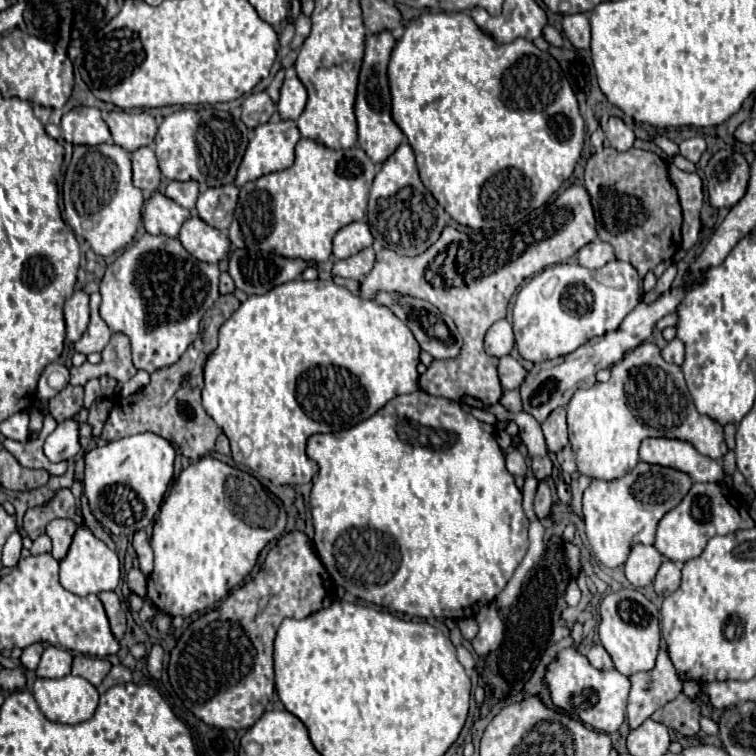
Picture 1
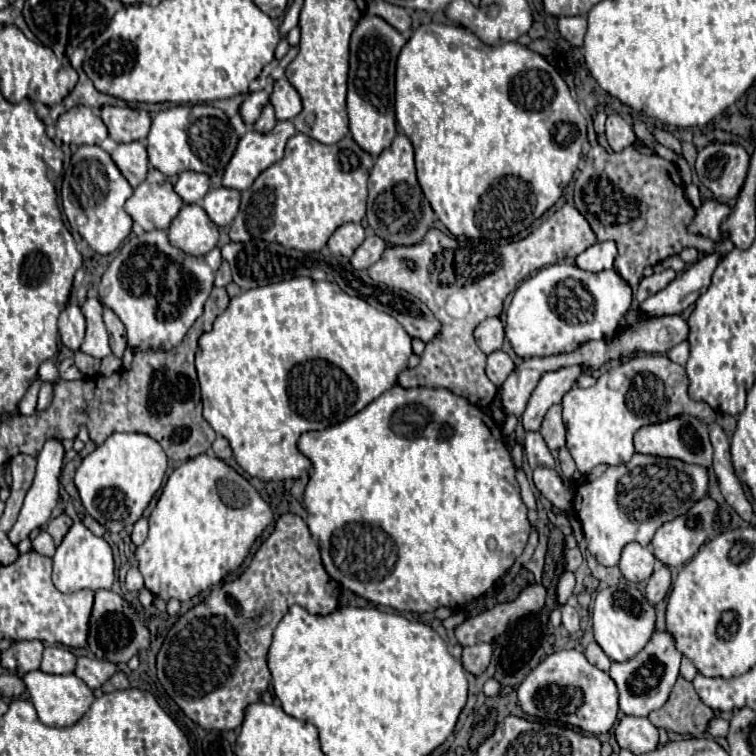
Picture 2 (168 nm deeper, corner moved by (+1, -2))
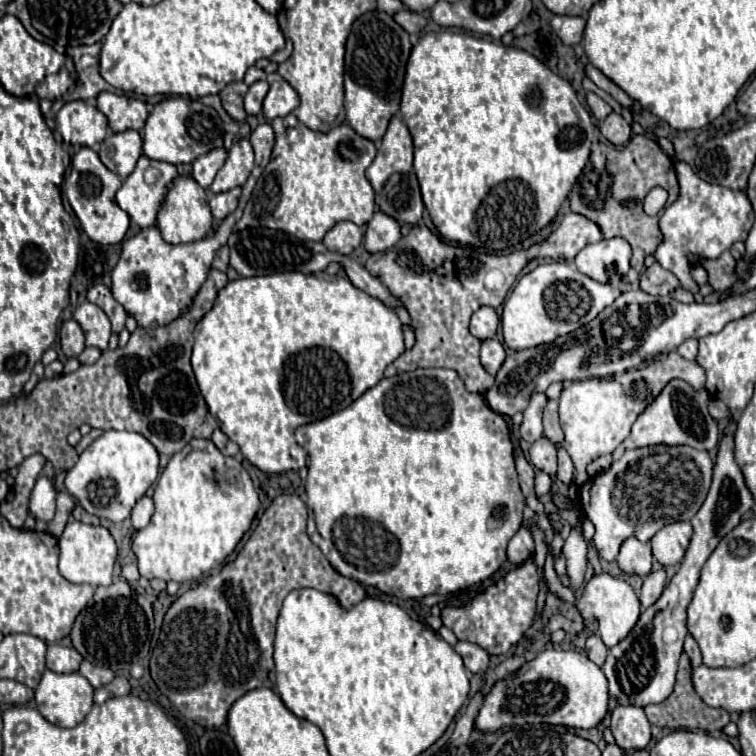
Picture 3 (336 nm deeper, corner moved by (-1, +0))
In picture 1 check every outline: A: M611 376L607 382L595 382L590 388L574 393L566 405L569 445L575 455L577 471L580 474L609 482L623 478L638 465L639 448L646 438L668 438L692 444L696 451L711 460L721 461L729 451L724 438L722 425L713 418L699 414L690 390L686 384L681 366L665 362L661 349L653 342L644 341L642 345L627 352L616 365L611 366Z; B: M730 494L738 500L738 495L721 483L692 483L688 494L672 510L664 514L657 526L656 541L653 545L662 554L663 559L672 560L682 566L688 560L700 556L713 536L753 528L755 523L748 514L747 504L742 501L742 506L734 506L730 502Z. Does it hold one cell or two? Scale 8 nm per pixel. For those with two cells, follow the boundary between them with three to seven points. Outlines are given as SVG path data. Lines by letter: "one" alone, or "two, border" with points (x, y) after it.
A: one
B: one

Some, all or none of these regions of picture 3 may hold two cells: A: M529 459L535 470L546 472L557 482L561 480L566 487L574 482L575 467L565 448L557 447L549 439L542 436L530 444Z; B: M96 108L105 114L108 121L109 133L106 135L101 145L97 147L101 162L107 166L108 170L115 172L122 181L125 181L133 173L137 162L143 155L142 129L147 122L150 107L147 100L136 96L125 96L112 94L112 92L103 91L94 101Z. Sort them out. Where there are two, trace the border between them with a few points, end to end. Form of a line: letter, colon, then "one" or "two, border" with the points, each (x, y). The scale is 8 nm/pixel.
A: two, border (558, 447), (557, 462), (555, 477)
B: two, border (109, 132), (123, 131), (125, 129), (135, 129), (140, 132)

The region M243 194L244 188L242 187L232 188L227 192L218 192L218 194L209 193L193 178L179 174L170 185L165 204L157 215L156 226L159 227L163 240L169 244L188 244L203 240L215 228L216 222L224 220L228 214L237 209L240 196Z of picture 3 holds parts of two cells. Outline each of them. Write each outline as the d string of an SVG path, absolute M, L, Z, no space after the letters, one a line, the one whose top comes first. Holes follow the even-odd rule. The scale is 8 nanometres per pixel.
M179 174L170 185L167 199L163 204L159 215L157 215L157 224L161 231L161 237L169 244L188 244L203 240L212 232L216 222L211 213L211 207L208 204L209 192L201 188L193 178L184 177Z
M232 188L227 192L209 193L208 204L211 207L212 216L215 222L224 220L228 214L234 212L238 207L240 196L244 194L244 188Z

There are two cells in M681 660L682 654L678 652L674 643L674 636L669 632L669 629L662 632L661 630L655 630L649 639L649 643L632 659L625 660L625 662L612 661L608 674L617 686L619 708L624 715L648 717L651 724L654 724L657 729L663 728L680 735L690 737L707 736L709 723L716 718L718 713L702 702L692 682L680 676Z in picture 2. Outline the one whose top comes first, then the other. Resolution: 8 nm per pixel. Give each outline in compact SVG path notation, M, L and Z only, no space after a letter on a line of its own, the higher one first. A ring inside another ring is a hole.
M669 629L655 630L643 650L625 662L612 661L608 671L615 682L619 694L619 708L624 715L648 717L667 702L672 688L680 675L681 652L674 643L674 636Z
M678 676L671 694L661 708L648 715L651 724L677 734L707 736L708 726L718 713L699 698L693 683Z

